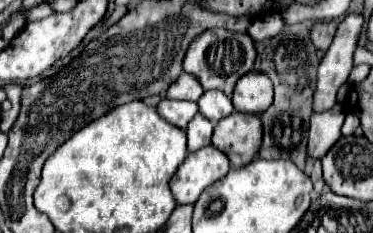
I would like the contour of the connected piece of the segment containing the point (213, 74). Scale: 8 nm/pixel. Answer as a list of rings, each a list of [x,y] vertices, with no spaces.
[[[211,29],[211,31],[201,33],[201,37],[197,37],[189,45],[185,61],[183,61],[183,71],[195,75],[199,79],[199,83],[203,85],[203,89],[219,89],[227,97],[231,97],[235,83],[253,69],[255,57],[257,57],[257,51],[255,51],[253,39],[247,33]]]

